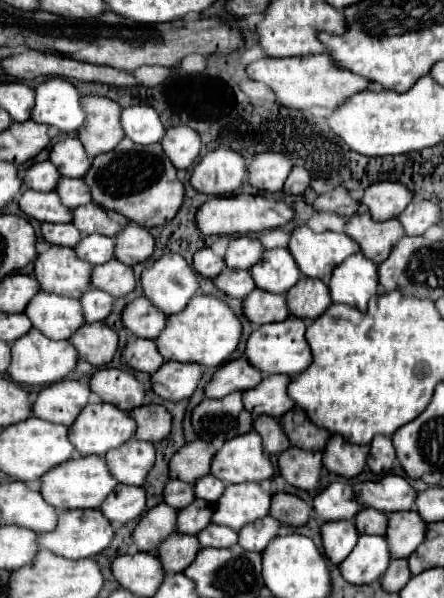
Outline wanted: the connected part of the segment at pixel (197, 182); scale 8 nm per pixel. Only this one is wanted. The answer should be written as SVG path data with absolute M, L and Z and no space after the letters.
M233 150L207 152L191 172L191 186L203 194L225 196L233 194L245 178L245 160Z

